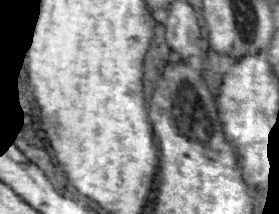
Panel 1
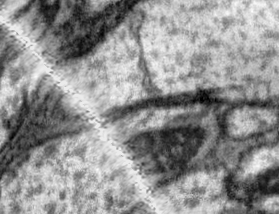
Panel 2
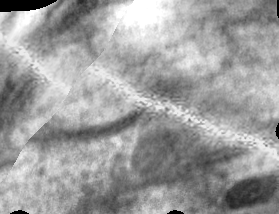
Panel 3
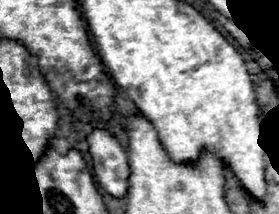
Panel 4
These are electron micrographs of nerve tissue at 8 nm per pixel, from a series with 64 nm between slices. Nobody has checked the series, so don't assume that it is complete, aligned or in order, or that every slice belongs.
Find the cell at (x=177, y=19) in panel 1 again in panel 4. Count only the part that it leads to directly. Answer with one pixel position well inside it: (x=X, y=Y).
(x=109, y=160)

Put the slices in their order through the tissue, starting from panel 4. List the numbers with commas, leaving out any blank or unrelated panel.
4, 3, 1, 2

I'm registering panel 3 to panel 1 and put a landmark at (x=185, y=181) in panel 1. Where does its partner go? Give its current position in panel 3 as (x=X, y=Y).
(x=92, y=158)

